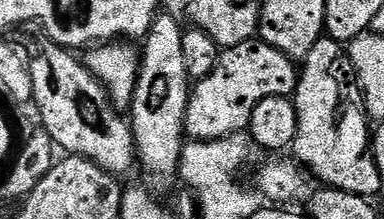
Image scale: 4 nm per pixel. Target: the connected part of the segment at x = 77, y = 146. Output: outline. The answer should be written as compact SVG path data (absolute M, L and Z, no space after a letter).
M49 39L43 41L43 45L30 45L24 49L26 66L32 75L32 105L33 108L38 108L38 113L42 116L41 128L46 129L55 146L63 154L88 159L104 171L115 175L123 175L122 173L128 172L130 168L135 168L134 130L130 128L129 120L114 108L106 89L86 70L85 64L79 58L78 61L74 58L77 56L71 50L55 45Z

